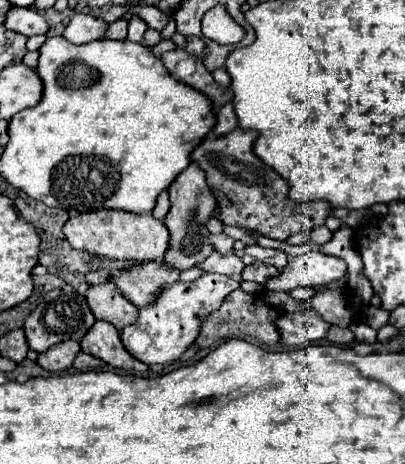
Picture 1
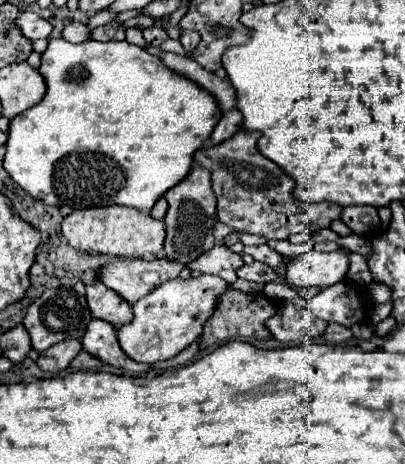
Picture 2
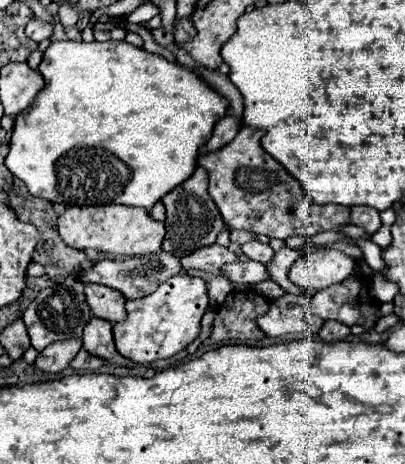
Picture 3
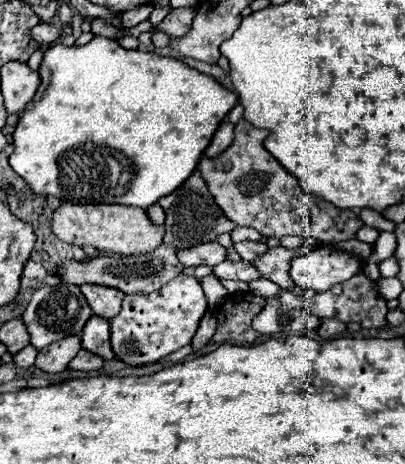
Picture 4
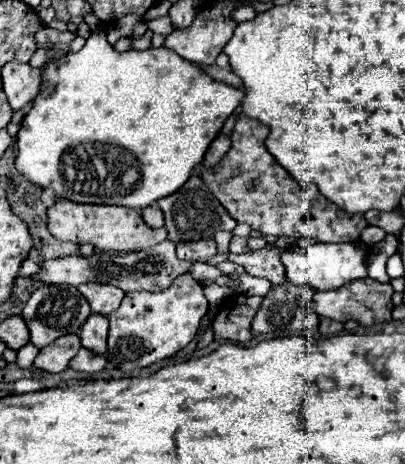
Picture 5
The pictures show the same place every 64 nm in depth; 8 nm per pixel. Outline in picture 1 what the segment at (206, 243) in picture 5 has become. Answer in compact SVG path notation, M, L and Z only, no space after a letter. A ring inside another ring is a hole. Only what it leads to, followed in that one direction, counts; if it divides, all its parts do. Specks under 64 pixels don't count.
M212 252L208 256L208 260L204 260L202 264L198 264L198 268L202 268L204 272L218 272L218 274L226 274L236 282L242 282L242 270L244 264L238 256L228 254L228 256L220 256L216 252Z

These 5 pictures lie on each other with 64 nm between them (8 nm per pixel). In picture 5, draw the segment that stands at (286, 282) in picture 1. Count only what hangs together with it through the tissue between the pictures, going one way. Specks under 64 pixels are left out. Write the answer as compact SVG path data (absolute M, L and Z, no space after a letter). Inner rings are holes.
M314 244L306 250L288 250L282 256L286 266L286 276L292 284L310 286L314 290L332 290L344 286L354 278L364 278L366 270L366 254L352 244Z

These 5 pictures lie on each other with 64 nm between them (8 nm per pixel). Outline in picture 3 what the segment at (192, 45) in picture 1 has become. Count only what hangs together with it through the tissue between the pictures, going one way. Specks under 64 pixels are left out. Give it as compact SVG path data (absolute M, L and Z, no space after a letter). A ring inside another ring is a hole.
M182 18L182 20L176 20L176 32L174 32L174 38L178 44L186 44L190 42L194 36L196 36L196 30L192 28L192 24L188 22L190 18Z

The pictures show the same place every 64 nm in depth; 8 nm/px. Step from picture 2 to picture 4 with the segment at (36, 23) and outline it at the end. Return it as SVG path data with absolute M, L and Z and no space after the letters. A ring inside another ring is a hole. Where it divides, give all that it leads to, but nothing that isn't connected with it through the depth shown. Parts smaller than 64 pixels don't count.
M40 22L40 24L36 24L36 26L30 30L30 36L32 36L38 44L52 44L52 42L58 40L60 32L58 32L52 24Z

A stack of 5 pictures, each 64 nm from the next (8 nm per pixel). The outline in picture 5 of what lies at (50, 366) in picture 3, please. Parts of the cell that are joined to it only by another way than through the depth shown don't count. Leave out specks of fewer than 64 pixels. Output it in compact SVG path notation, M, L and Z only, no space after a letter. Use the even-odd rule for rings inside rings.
M76 334L60 336L60 340L40 350L40 354L34 360L34 366L46 372L62 372L68 368L68 362L78 354L78 350L80 350L80 338Z

